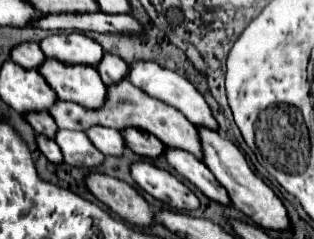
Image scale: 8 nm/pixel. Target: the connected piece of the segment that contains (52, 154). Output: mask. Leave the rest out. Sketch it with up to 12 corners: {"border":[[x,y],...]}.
{"border":[[36,134],[36,144],[50,162],[62,162],[54,140]]}

